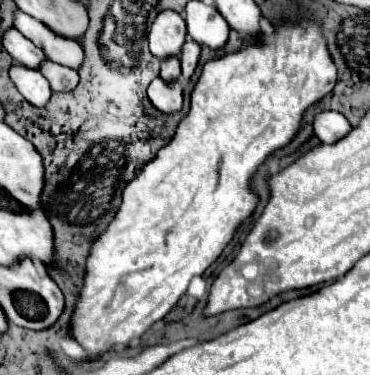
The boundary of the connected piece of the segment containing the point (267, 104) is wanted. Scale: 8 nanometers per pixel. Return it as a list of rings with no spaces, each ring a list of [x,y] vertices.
[[[282,22],[276,26],[276,32],[272,36],[266,36],[262,40],[262,46],[248,44],[248,48],[244,48],[236,54],[228,54],[224,58],[210,60],[204,64],[202,76],[192,92],[192,106],[190,106],[188,116],[178,124],[178,130],[176,130],[172,142],[168,146],[164,146],[158,152],[158,156],[152,162],[148,162],[132,182],[126,184],[126,188],[122,190],[122,206],[120,206],[116,218],[98,236],[98,240],[94,242],[92,252],[86,260],[84,286],[80,290],[80,300],[78,300],[74,316],[72,316],[72,334],[82,344],[82,348],[90,354],[90,358],[96,358],[98,354],[102,354],[104,350],[110,350],[116,344],[128,344],[136,338],[142,338],[142,334],[146,330],[150,330],[154,322],[162,320],[170,312],[170,308],[180,300],[180,296],[186,292],[190,280],[194,276],[204,274],[204,270],[222,254],[222,250],[234,238],[238,226],[254,212],[254,208],[260,202],[260,196],[252,190],[254,172],[264,164],[264,160],[268,156],[272,156],[276,150],[280,150],[292,142],[292,138],[298,134],[298,130],[302,126],[302,114],[306,112],[306,108],[310,104],[316,104],[318,100],[322,100],[334,88],[334,84],[336,84],[336,66],[334,66],[330,52],[326,48],[326,42],[322,38],[322,28],[316,22],[304,22],[304,24]]]

